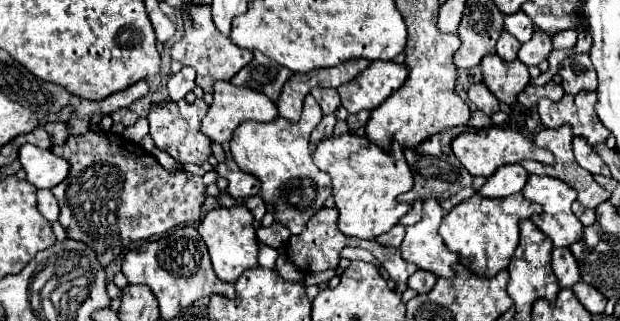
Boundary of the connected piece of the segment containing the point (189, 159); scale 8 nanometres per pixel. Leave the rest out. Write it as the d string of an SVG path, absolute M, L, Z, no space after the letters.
M181 99L181 101L167 103L165 107L151 107L147 121L151 127L151 137L161 151L167 151L179 165L185 165L185 163L201 165L211 155L211 139L205 137L199 129L203 117L205 117L205 101L203 99L197 99L195 103Z

